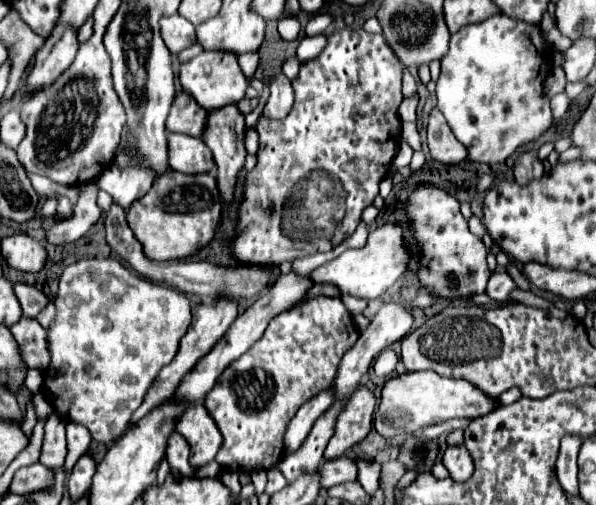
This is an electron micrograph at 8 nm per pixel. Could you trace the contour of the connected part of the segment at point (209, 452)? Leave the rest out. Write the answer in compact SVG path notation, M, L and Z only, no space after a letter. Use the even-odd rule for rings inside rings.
M190 404L186 412L176 420L174 430L186 436L186 440L190 442L190 462L194 466L204 466L210 460L214 460L218 448L222 446L220 430L206 412L204 404Z

